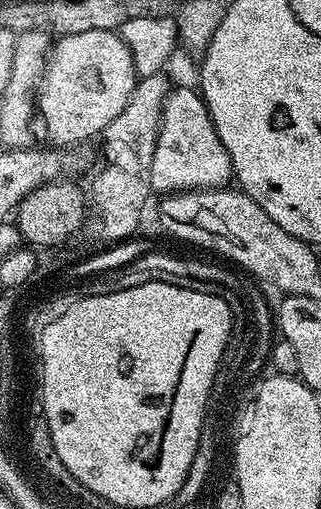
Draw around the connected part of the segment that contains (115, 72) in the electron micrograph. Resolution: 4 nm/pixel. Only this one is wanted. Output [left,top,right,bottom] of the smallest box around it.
[36,30,135,146]

